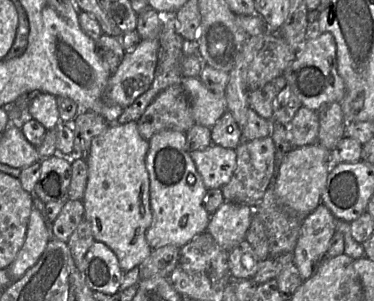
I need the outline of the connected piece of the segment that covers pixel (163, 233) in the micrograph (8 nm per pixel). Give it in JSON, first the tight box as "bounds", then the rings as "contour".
{"bounds":[145,130,211,249],"contour":[[[163,130],[153,135],[148,142],[149,150],[145,158],[145,165],[149,174],[152,222],[146,231],[145,238],[151,249],[169,245],[180,248],[207,230],[211,218],[211,215],[204,207],[207,189],[196,169],[195,163],[189,155],[185,133]]]}

